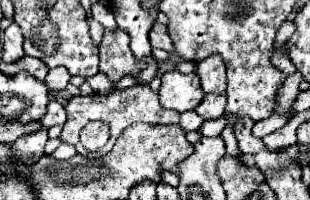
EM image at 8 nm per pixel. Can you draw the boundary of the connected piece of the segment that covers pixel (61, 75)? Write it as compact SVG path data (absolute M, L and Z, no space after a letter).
M59 66L59 68L51 68L49 70L49 74L45 78L45 84L51 90L65 90L65 86L69 84L69 80L71 80L71 74L63 66Z

